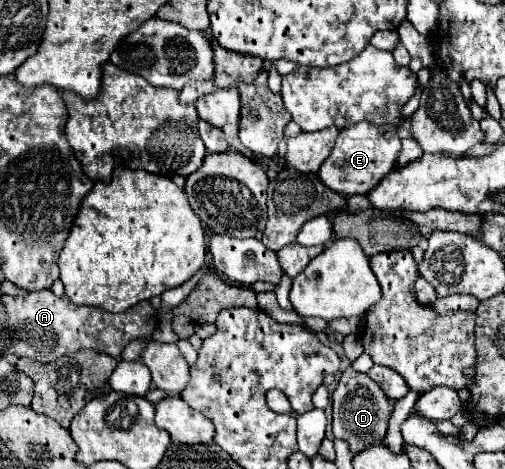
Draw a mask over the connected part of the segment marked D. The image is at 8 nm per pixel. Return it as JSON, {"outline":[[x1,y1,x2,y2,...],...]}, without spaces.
{"outline":[[348,367,340,381,338,387,332,393,332,405,334,405,334,421,332,421,332,433,336,439,342,439,348,443,350,453,360,453,360,449,368,449,372,445,382,445,386,447,386,429,388,421,394,413,394,403,384,397,384,391,372,381,368,375,354,371]]}

